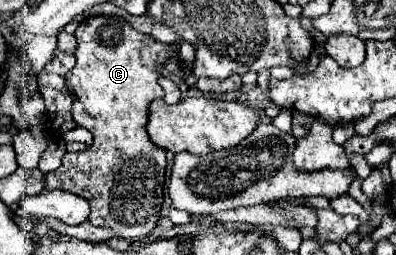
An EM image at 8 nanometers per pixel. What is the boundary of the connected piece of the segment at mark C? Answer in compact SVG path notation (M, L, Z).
M88 17L84 19L76 29L78 47L74 51L76 65L66 75L66 87L74 95L72 103L72 117L76 125L86 127L94 135L94 143L78 153L66 153L62 159L62 165L46 173L44 185L56 185L56 189L70 191L74 195L80 195L88 199L90 203L90 223L100 227L110 227L116 231L118 237L126 239L140 239L148 235L150 229L156 227L160 207L162 207L162 189L164 189L164 177L166 177L166 151L156 147L148 133L148 107L154 99L162 99L164 91L158 85L158 79L164 75L162 67L172 57L172 49L176 45L164 45L152 39L150 35L144 35L136 31L126 19L122 17Z

